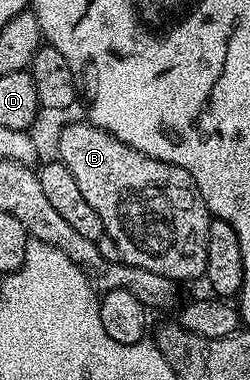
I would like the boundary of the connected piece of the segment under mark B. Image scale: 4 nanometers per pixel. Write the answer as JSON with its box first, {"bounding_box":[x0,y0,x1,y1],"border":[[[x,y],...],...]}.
{"bounding_box":[58,121,212,284],"border":[[[90,121],[71,122],[59,134],[58,157],[73,172],[85,200],[89,200],[93,212],[101,216],[103,233],[113,238],[120,249],[122,261],[161,276],[174,278],[186,284],[190,278],[202,279],[207,273],[207,237],[212,215],[189,172],[185,168],[162,162],[156,158],[129,148],[117,136],[91,125]]]}

